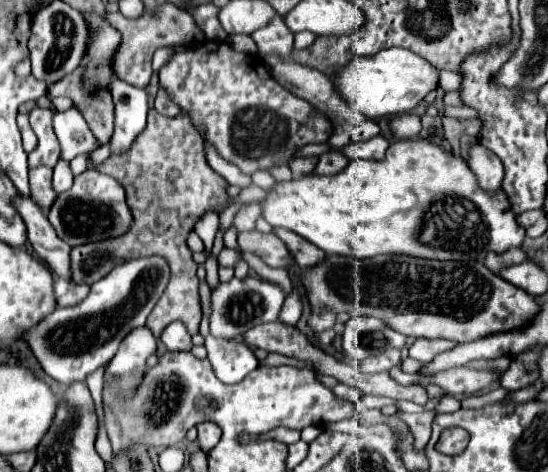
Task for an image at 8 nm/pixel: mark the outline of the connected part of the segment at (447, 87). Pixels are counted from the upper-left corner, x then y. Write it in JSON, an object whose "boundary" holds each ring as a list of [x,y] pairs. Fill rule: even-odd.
{"boundary":[[[439,70],[439,86],[445,90],[445,92],[451,92],[451,90],[461,90],[461,76],[455,74],[455,72],[449,72],[449,70]]]}

